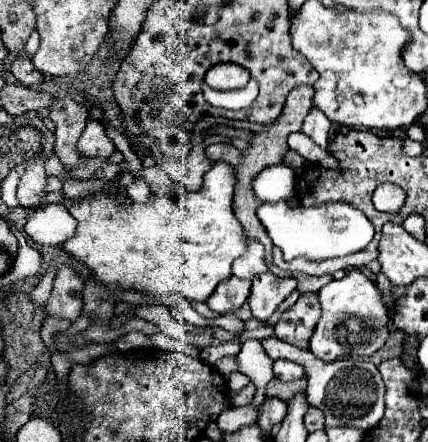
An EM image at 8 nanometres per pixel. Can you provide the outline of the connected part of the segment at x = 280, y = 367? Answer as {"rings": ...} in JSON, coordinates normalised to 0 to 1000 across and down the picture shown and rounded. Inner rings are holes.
{"rings":[[[652,812],[638,821],[638,844],[652,862],[689,862],[689,857],[703,857],[713,853],[713,835],[708,826],[699,821],[685,821],[685,817],[671,817],[671,812]]]}

